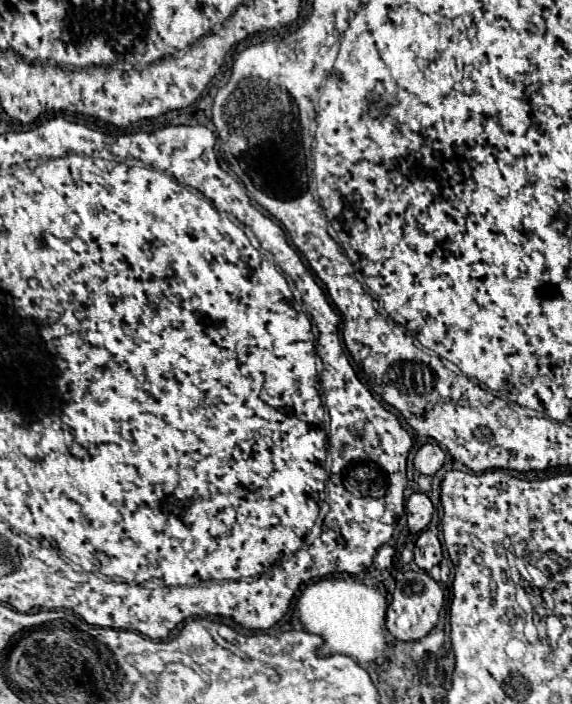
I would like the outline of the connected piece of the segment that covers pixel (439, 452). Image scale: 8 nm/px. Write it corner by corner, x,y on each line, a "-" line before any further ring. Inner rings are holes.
423,445
415,455
415,469
423,475
435,475
445,461
445,451
439,445

